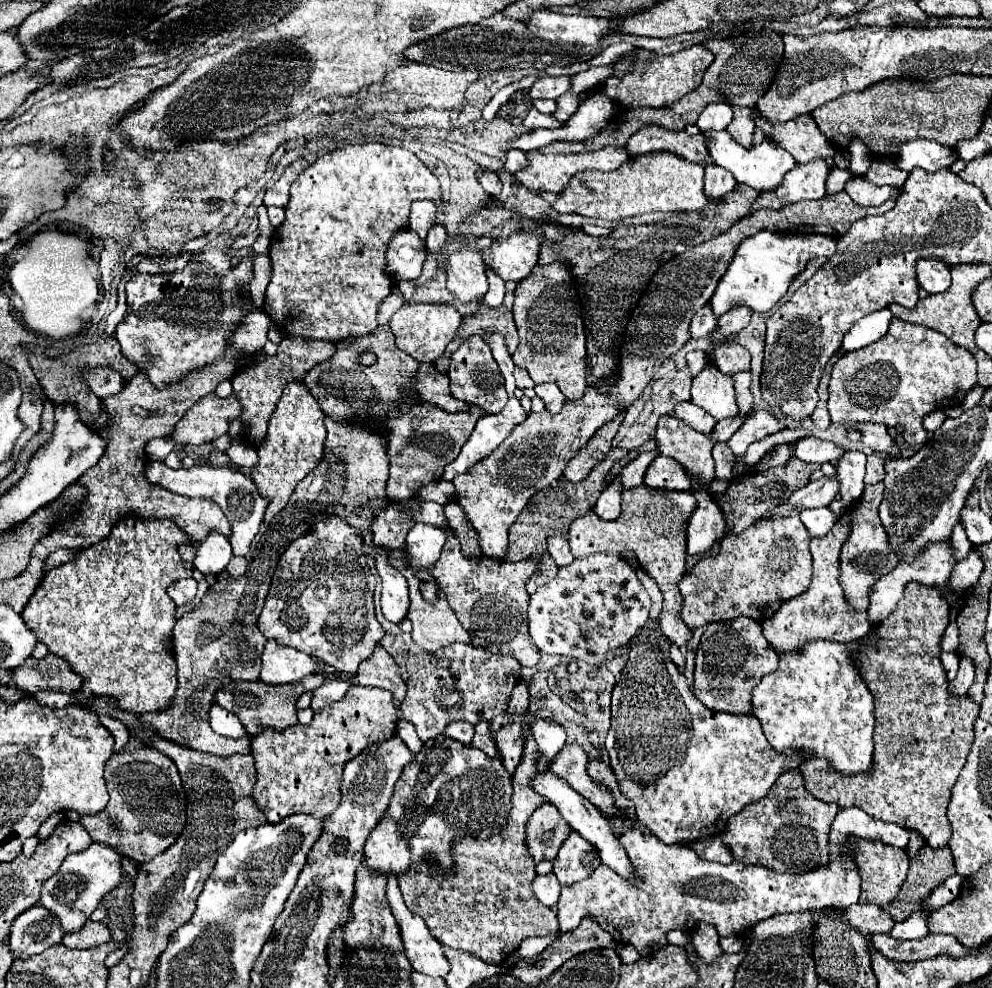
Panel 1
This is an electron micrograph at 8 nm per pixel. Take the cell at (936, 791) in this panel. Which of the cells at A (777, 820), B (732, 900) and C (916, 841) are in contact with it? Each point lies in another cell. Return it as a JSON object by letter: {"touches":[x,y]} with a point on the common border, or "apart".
{"A":{"touches":[814,795]},"B":{"touches":[874,817]},"C":{"touches":[920,832]}}

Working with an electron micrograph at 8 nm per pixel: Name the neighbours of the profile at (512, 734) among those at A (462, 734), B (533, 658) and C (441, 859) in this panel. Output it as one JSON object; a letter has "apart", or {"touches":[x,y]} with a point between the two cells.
{"A":"apart","B":"apart","C":{"touches":[505,766]}}

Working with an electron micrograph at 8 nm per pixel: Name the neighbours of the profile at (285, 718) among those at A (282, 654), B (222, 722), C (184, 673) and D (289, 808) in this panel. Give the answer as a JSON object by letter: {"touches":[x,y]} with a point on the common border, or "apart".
{"A":{"touches":[286,683]},"B":{"touches":[237,717]},"C":{"touches":[230,683]},"D":{"touches":[275,729]}}

